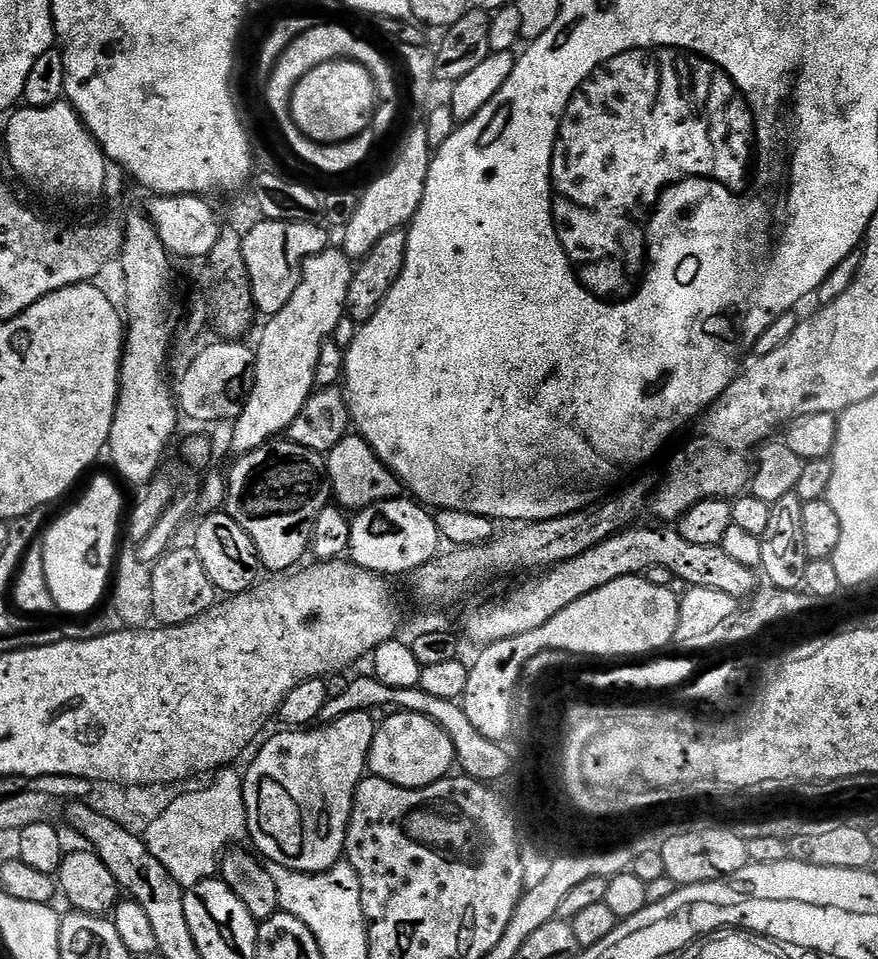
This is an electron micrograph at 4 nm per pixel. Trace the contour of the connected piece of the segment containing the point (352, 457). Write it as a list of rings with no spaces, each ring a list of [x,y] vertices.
[[[349,434],[326,454],[326,471],[330,496],[339,507],[355,514],[362,508],[369,508],[378,502],[398,500],[402,496],[402,485],[398,477],[392,473],[374,454],[374,450],[359,434]]]

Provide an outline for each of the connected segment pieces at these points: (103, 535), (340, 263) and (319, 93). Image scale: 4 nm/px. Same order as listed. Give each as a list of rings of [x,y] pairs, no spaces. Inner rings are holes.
[[[108,476],[94,477],[81,494],[80,501],[69,512],[62,513],[42,537],[46,582],[52,602],[68,616],[87,617],[87,612],[110,588],[114,561],[118,556],[116,535],[120,532],[120,515],[124,512],[121,485],[113,480]]]
[[[335,246],[325,248],[302,266],[300,284],[290,294],[290,302],[278,314],[267,317],[268,325],[260,332],[260,345],[254,348],[256,369],[252,371],[252,386],[242,414],[231,425],[233,453],[253,452],[283,437],[290,422],[306,406],[316,388],[316,367],[324,341],[346,315],[353,271],[354,261],[343,250]]]
[[[331,60],[300,77],[292,96],[292,118],[302,134],[320,144],[342,143],[366,130],[376,113],[377,81],[354,60]]]

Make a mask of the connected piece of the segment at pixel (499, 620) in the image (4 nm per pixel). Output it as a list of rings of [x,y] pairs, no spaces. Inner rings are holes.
[[[633,526],[622,532],[615,532],[606,542],[590,546],[586,554],[570,558],[561,564],[541,571],[535,578],[528,578],[521,588],[513,590],[509,596],[493,602],[481,612],[472,612],[464,620],[464,632],[476,643],[476,646],[502,642],[518,634],[530,634],[538,626],[546,626],[554,614],[566,610],[570,602],[578,602],[586,594],[594,594],[598,586],[614,582],[618,578],[645,574],[652,567],[666,567],[677,581],[684,586],[722,590],[737,598],[751,597],[758,588],[757,573],[753,569],[741,566],[737,560],[728,557],[726,550],[720,546],[697,546],[682,538],[679,527],[656,526],[660,528],[640,528]],[[540,576],[540,577],[539,577]],[[536,579],[537,580],[532,580]],[[744,596],[744,597],[743,597]]]

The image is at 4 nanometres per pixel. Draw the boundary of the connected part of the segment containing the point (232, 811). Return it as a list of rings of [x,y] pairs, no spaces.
[[[229,766],[217,771],[206,790],[174,798],[160,818],[143,829],[142,839],[150,854],[170,870],[170,878],[185,890],[203,880],[213,879],[220,871],[224,853],[248,836],[244,778],[236,770]]]

